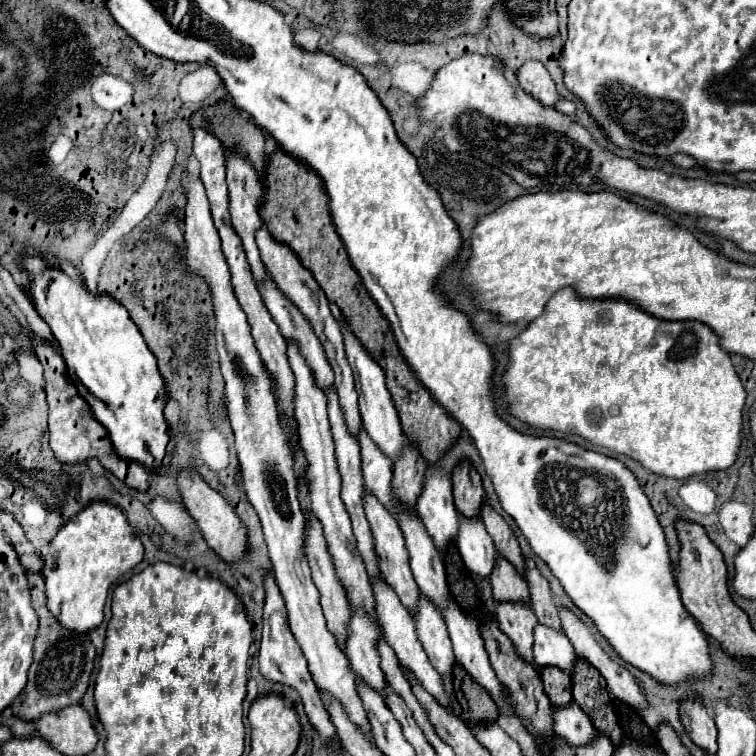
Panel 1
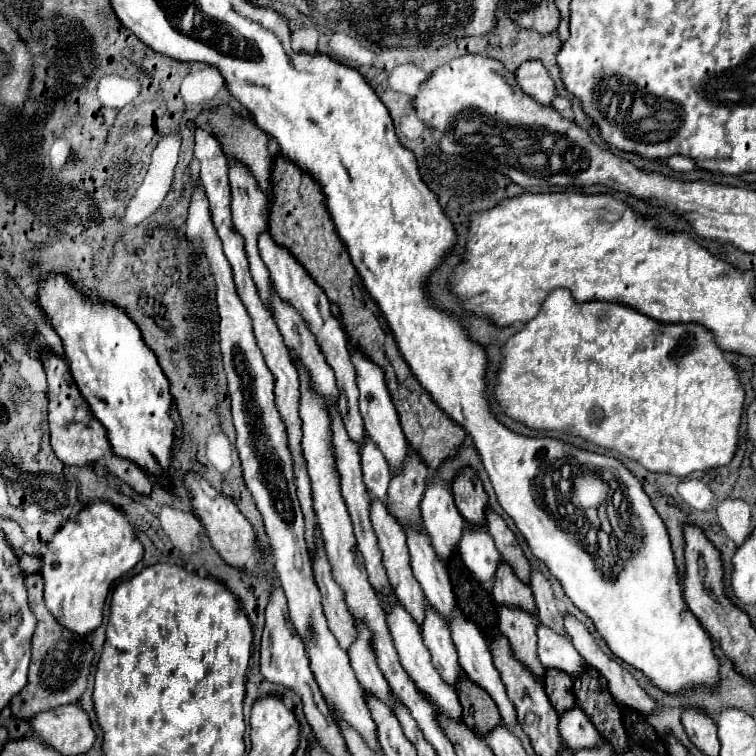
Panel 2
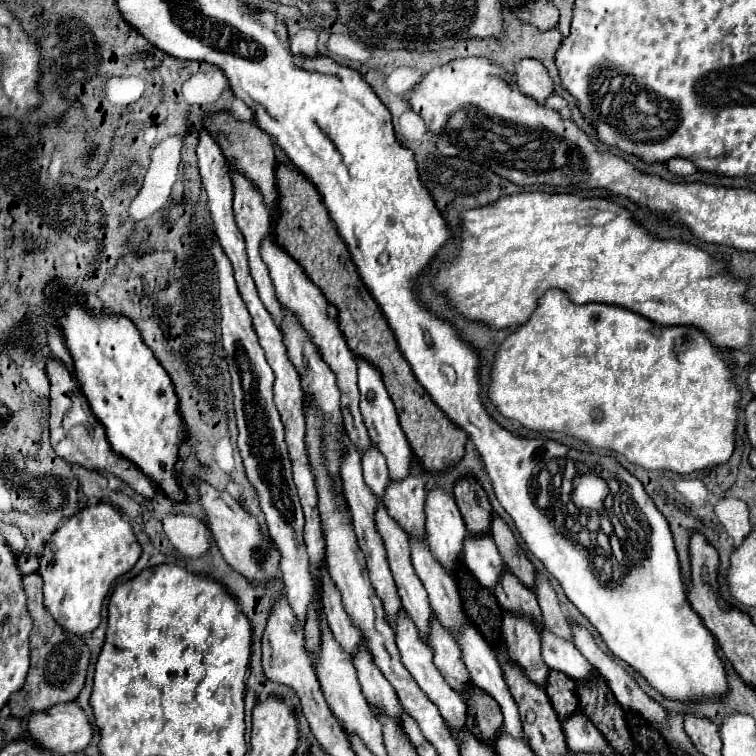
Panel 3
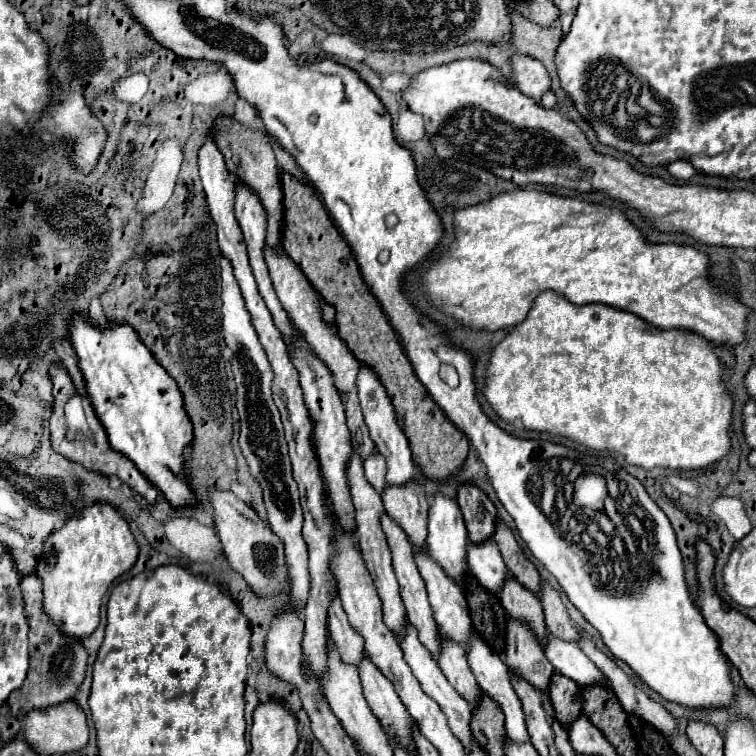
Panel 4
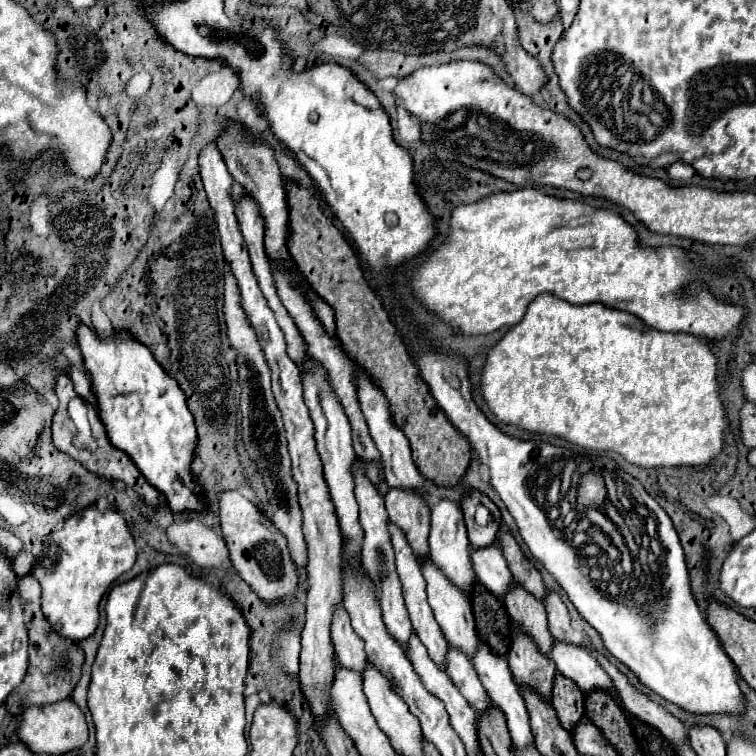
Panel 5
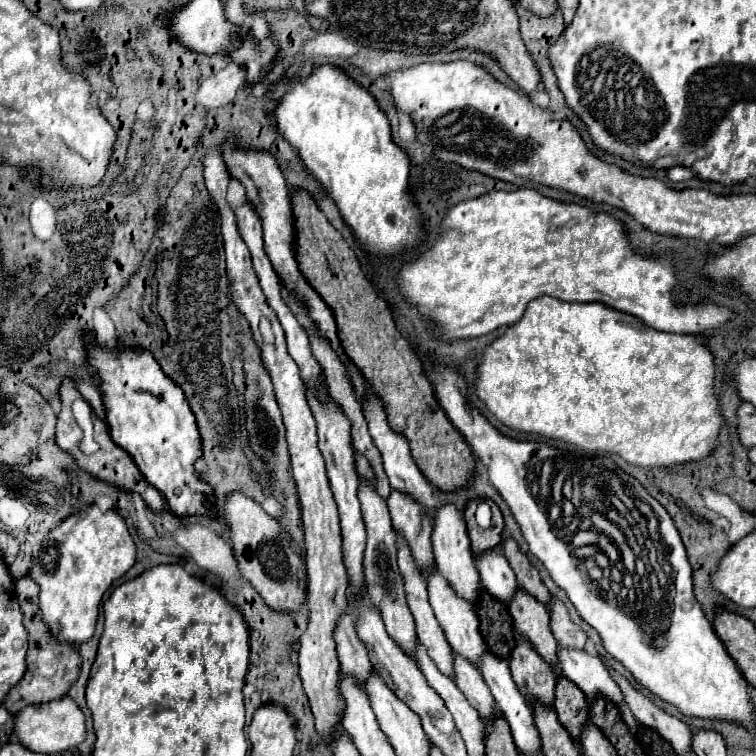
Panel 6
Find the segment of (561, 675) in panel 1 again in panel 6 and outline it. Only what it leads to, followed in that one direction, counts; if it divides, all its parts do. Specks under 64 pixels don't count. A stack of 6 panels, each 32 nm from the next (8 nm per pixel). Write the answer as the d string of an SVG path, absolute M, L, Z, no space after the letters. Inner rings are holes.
M564 676L556 678L554 710L572 738L578 738L582 726L588 722L588 702L584 692L580 692L580 688Z

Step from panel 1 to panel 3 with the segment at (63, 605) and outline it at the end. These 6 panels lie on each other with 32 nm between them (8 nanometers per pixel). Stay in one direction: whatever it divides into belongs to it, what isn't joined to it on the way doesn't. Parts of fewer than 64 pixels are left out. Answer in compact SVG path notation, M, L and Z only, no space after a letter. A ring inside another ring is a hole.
M98 502L72 516L58 528L40 558L44 606L52 618L72 634L90 634L100 626L102 604L112 582L134 568L142 556L130 522L112 504Z

